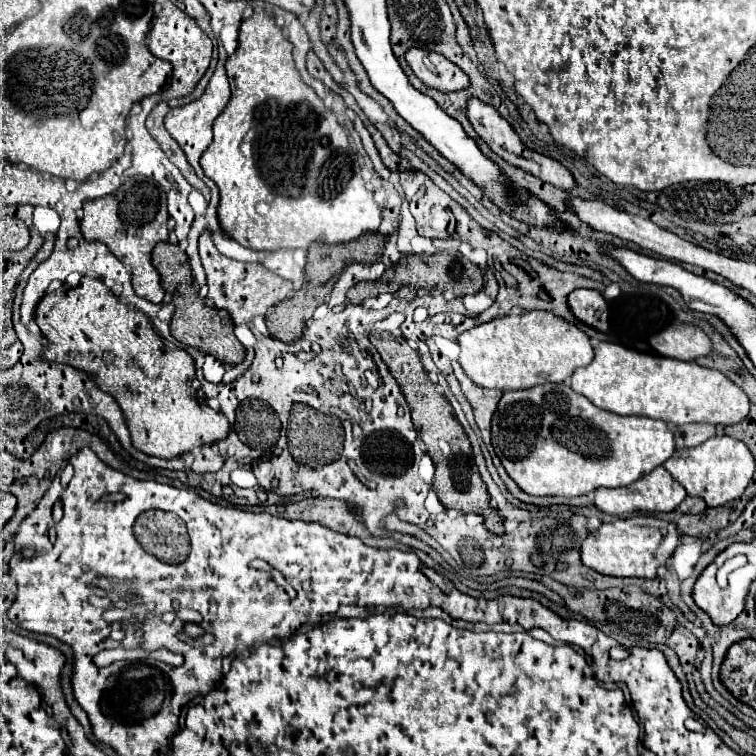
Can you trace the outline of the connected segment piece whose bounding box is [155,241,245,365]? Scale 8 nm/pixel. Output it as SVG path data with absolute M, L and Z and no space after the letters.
M169 241L157 243L155 245L155 269L161 275L163 289L171 293L171 303L175 305L175 313L171 319L171 335L183 345L203 349L205 353L213 355L221 363L229 363L229 365L241 363L245 359L245 347L233 333L233 321L227 311L205 305L205 301L197 295L197 289L193 287L187 253L179 245L173 245Z

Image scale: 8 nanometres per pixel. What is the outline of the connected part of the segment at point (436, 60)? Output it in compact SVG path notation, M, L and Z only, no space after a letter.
M409 49L405 55L409 67L413 73L429 87L439 89L443 93L449 91L463 91L471 85L469 77L447 57L433 53L433 51L421 51L421 49Z

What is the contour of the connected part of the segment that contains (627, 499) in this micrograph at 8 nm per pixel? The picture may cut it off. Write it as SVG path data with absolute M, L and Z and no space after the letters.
M657 467L627 487L617 487L617 489L599 487L595 491L595 507L607 515L613 515L613 517L629 517L635 513L667 513L667 511L677 509L685 497L687 497L687 493L685 493L683 485L677 483L669 475L667 469Z

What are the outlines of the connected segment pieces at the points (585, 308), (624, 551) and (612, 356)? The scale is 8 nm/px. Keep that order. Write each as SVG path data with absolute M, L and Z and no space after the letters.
M577 289L569 295L569 307L577 319L587 323L589 327L611 333L609 327L609 305L599 291L593 289Z
M643 515L631 519L615 519L611 523L603 523L597 531L589 533L589 537L581 545L581 561L603 575L655 579L657 569L673 557L679 541L679 529L663 519Z
M609 341L595 343L593 363L573 373L571 389L585 395L599 409L619 415L645 415L675 425L733 425L749 413L747 395L717 369L703 369L697 363L637 353Z

